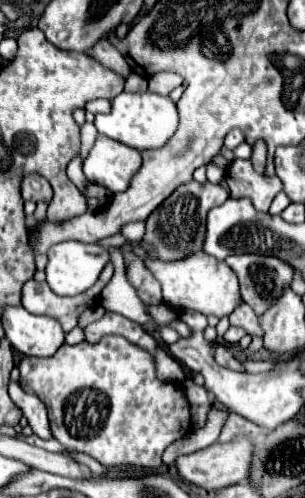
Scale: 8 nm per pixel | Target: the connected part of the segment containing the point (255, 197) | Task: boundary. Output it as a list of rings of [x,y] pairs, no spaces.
[[[235,159],[225,175],[231,197],[247,197],[257,209],[269,209],[275,195],[281,191],[281,181],[277,177],[259,175],[249,159]]]

